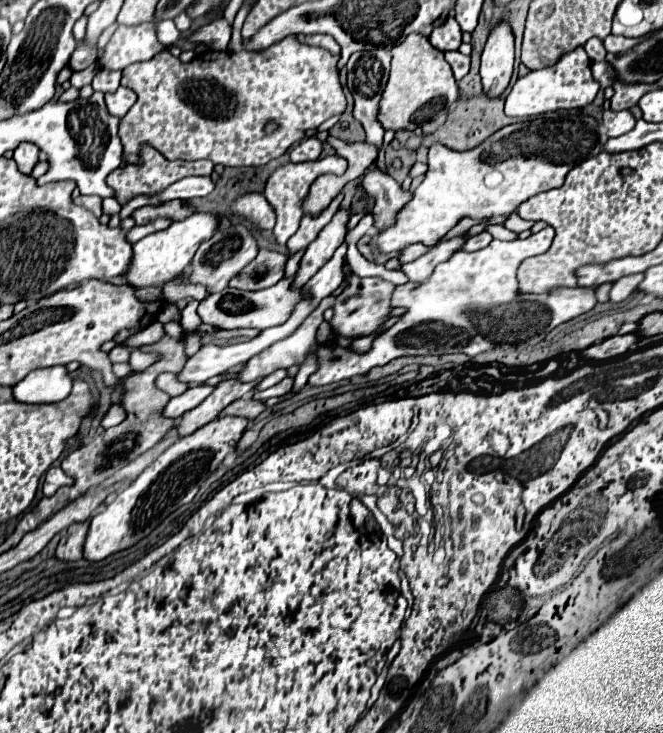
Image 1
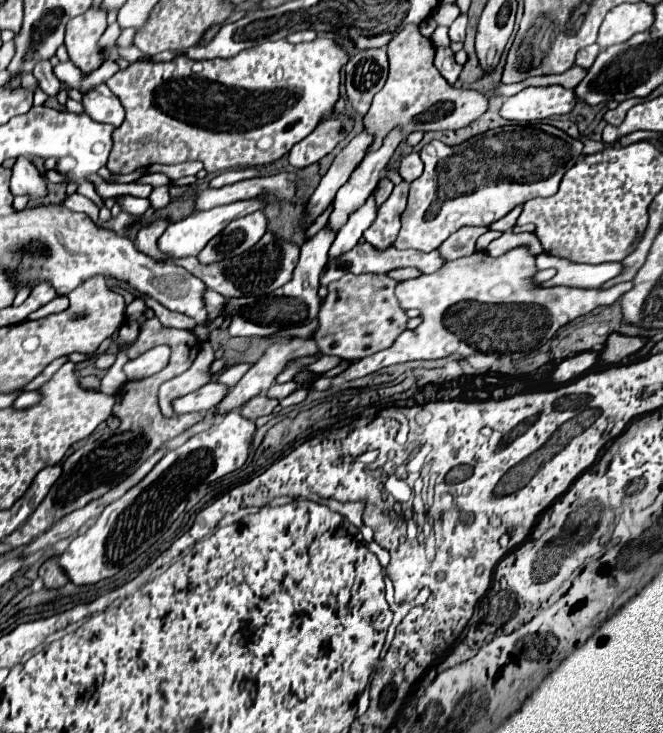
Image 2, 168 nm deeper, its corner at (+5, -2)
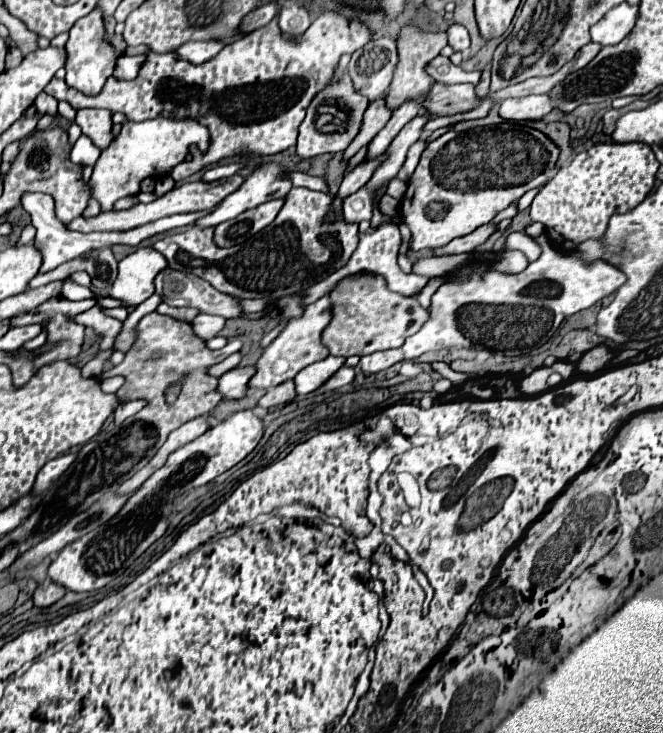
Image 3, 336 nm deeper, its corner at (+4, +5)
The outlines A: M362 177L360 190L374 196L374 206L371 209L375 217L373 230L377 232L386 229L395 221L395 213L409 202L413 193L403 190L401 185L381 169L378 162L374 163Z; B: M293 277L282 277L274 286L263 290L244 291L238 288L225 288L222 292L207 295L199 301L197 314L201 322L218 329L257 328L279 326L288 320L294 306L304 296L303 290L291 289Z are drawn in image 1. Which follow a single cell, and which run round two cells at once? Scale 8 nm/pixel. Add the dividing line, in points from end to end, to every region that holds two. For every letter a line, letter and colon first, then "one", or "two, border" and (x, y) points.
A: one
B: one

